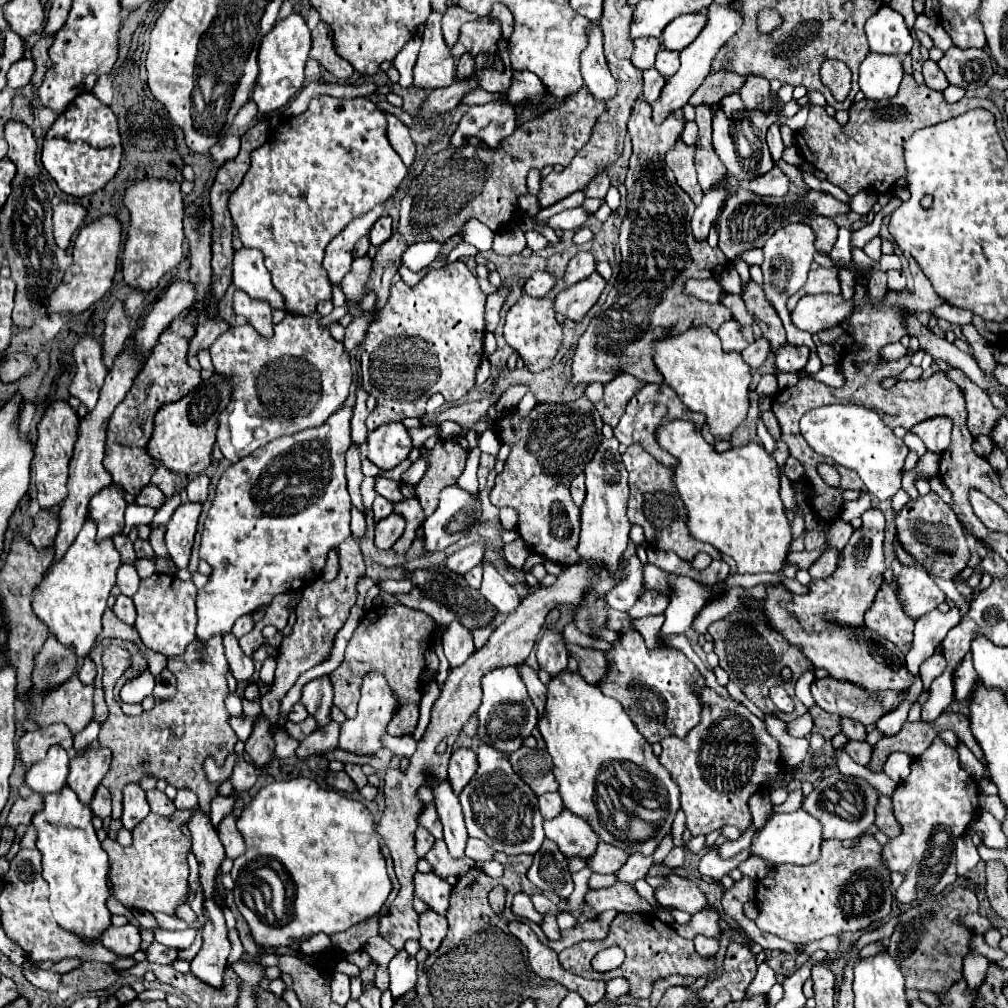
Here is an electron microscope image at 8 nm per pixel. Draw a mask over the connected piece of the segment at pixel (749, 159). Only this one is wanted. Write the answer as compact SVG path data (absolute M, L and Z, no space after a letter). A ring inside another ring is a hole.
M729 94L729 96L721 98L717 110L713 112L713 148L715 148L717 156L721 158L721 162L725 164L725 168L729 170L729 174L733 178L737 178L739 182L749 182L757 176L763 176L765 172L769 172L775 166L769 156L765 134L767 134L769 126L777 122L779 108L781 108L781 104L775 100L775 110L769 114L757 112L757 110L747 110L739 94Z

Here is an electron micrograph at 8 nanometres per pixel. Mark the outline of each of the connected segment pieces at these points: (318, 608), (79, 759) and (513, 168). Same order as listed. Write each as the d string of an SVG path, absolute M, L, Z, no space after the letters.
M349 536L347 540L343 540L339 544L339 564L341 564L341 570L333 582L329 582L325 586L309 586L303 590L303 600L297 606L297 622L293 624L291 634L285 636L279 646L275 680L273 680L269 692L261 700L263 714L269 716L271 722L277 722L279 704L281 704L283 696L289 692L289 688L297 682L297 678L305 670L309 670L329 658L335 634L343 628L345 620L349 618L349 610L355 604L355 584L357 584L359 576L365 574L365 562L363 562L359 544L353 540L353 536Z
M93 748L79 752L75 758L71 758L67 784L77 794L77 798L85 804L93 798L95 788L101 784L103 776L107 774L111 766L111 752L109 748Z
M583 86L581 92L569 96L563 106L555 104L541 118L525 122L525 128L519 126L509 140L505 140L499 150L481 150L465 146L459 150L445 148L431 156L419 176L413 178L409 194L401 202L401 220L397 232L379 246L373 260L373 274L369 288L377 292L377 308L385 306L389 298L389 286L393 274L401 266L401 254L415 242L437 240L445 242L469 218L477 218L487 224L493 232L515 224L519 220L517 212L517 194L525 192L525 176L531 168L543 168L547 164L569 166L575 152L589 142L597 118L605 110L605 104L593 100L589 90Z

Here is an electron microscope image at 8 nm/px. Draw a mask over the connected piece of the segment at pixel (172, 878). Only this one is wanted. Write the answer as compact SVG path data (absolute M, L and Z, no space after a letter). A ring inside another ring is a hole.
M175 810L171 816L149 814L135 826L133 846L125 848L113 840L103 842L103 850L111 860L111 882L115 898L129 910L159 910L175 914L181 904L187 902L189 894L189 866L187 854L191 850L189 840L181 834L181 824L187 824L191 810Z

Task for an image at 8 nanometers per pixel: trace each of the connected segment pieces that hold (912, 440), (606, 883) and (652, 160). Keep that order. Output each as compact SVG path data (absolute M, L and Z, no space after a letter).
M907 432L903 440L905 440L905 444L907 444L907 446L909 446L913 452L917 452L919 456L923 456L923 454L927 452L927 446L923 444L923 440L921 440L919 436L915 436L913 432Z
M593 874L589 880L589 888L611 888L617 882L615 874Z
M639 96L639 100L633 104L631 118L629 118L633 154L631 154L627 180L625 180L627 216L623 220L621 234L619 234L619 246L623 254L621 272L617 276L617 284L611 288L605 304L601 306L603 310L591 320L589 328L579 338L577 352L573 356L571 384L581 384L581 382L607 384L619 372L629 372L643 382L663 382L663 376L657 372L657 368L653 368L653 356L649 348L649 344L655 338L671 336L701 324L707 324L717 332L725 320L731 320L731 312L723 304L709 304L695 296L683 294L683 284L687 282L687 278L719 280L725 270L725 264L729 266L729 258L721 252L719 246L711 248L707 240L695 240L691 232L691 216L695 212L695 204L687 196L687 192L681 192L681 188L675 184L673 172L665 166L665 154L673 148L681 130L683 126L681 126L681 120L677 118L667 118L661 124L657 124L653 120L653 106L643 96Z

